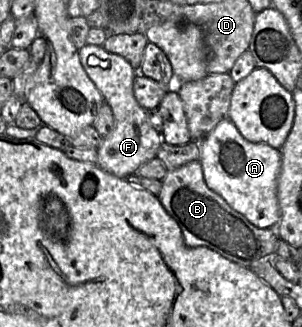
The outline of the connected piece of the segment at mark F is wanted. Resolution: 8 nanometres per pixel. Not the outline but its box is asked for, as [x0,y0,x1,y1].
[79,44,163,178]

